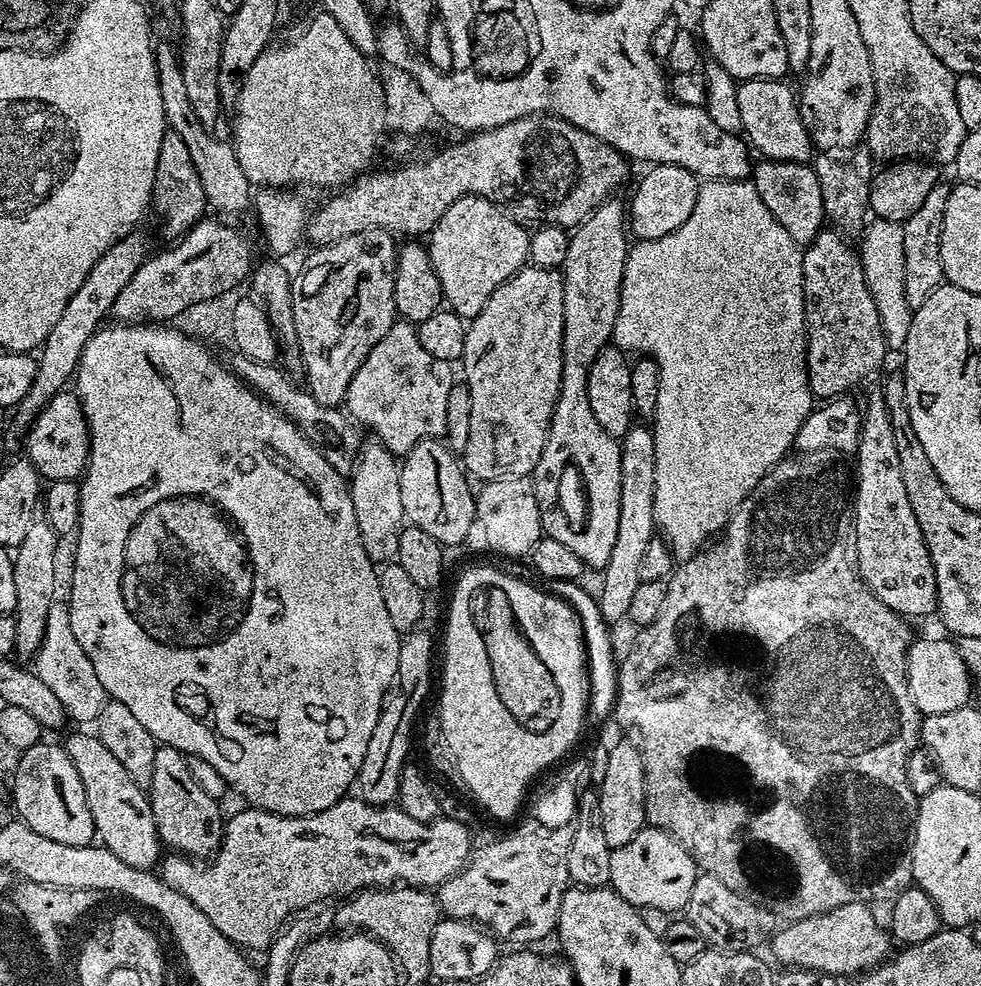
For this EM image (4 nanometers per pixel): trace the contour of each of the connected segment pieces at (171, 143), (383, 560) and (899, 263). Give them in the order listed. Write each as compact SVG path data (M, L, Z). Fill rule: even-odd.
M165 131L162 146L158 150L158 166L156 181L152 187L151 207L160 215L160 228L169 236L169 241L179 241L189 230L205 219L206 201L202 190L202 178L198 178L198 166L194 166L194 158L190 158L190 150L186 142L174 131Z
M378 442L365 443L360 450L360 458L356 461L356 470L350 477L350 491L354 502L354 518L358 518L358 534L362 538L362 546L372 563L383 566L395 561L398 554L398 538L406 526L404 511L402 510L402 490L398 487L401 461L393 456Z
M873 219L865 227L859 237L858 255L860 265L866 278L866 286L870 290L870 298L874 298L874 306L878 309L878 322L882 326L885 345L889 349L903 349L906 334L910 334L910 322L914 309L906 302L906 250L902 250L903 224L895 224L889 220Z

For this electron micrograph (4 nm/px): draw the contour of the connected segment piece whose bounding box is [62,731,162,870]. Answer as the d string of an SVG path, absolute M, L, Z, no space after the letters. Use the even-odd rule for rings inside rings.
M91 731L74 733L68 741L63 741L62 747L82 778L86 806L90 806L99 843L108 848L110 854L122 858L126 866L155 869L162 860L162 845L149 793L130 778L122 762L118 762Z

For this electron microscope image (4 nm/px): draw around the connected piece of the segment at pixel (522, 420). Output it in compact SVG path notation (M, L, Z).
M525 266L507 280L494 294L490 294L490 302L480 313L471 317L466 334L466 350L462 357L464 364L463 383L470 390L470 438L466 438L466 450L462 453L462 464L469 477L477 476L480 482L489 480L505 480L506 478L531 477L538 466L538 458L542 458L542 450L546 446L548 428L552 425L560 387L562 386L562 330L564 329L564 273L555 268L537 268Z

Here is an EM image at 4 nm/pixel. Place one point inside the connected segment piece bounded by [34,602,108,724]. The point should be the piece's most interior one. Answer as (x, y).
(61, 662)

